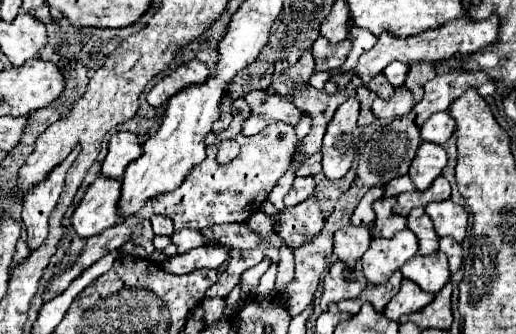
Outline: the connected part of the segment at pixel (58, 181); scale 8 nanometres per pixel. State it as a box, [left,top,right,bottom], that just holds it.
[21,146,81,250]

